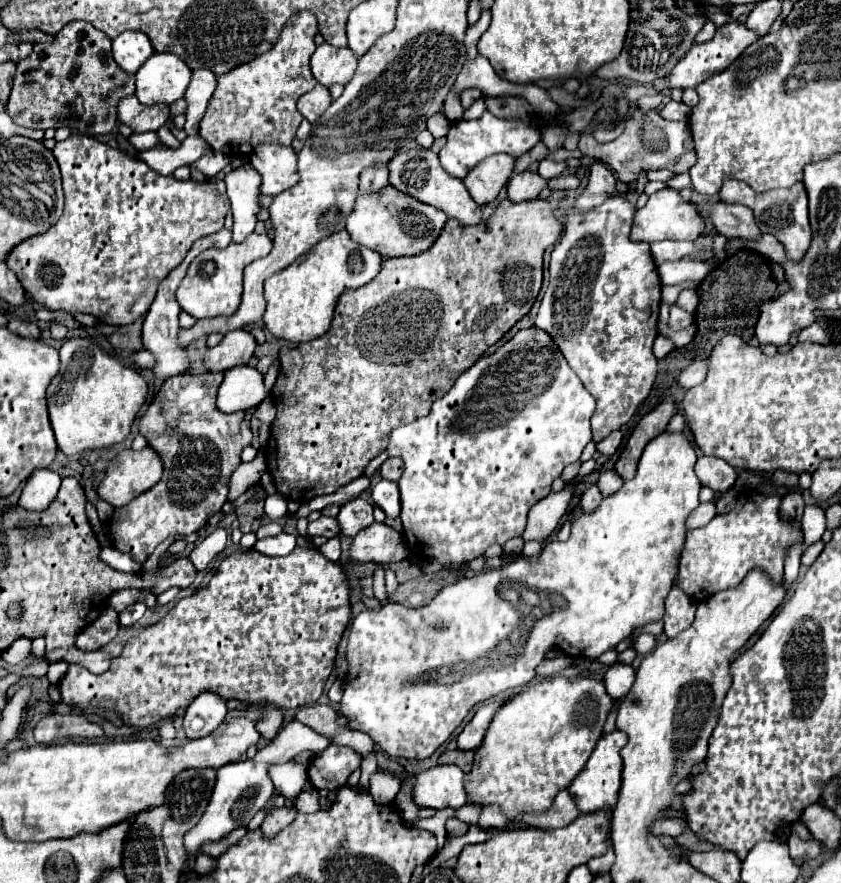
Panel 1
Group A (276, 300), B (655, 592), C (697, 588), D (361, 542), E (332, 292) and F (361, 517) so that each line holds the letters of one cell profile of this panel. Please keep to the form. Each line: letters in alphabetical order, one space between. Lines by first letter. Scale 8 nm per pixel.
A E
B
C
D
F

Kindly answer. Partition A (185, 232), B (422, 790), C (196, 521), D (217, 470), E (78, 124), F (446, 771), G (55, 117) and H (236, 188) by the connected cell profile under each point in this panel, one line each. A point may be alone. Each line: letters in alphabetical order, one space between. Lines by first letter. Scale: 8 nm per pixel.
A
B F
C D
E G
H

